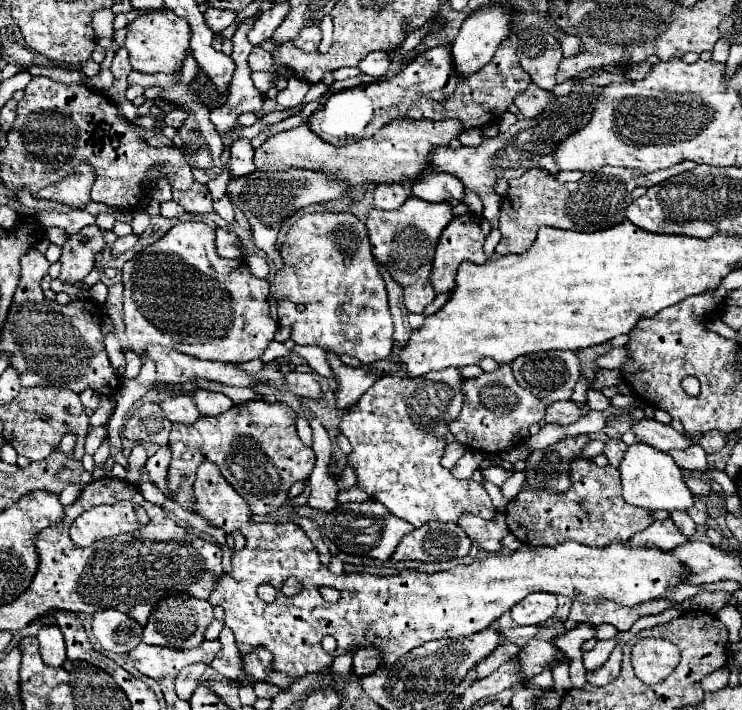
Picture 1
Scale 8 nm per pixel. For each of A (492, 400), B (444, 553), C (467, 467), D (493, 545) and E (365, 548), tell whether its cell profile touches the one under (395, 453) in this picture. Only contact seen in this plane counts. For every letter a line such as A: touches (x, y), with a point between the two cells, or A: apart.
A: touches (462, 406)
B: touches (438, 521)
C: touches (457, 477)
D: touches (479, 516)
E: touches (393, 513)

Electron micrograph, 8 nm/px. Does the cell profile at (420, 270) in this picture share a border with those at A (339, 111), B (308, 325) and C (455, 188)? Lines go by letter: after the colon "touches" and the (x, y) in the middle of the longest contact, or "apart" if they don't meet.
A: apart
B: touches (370, 244)
C: touches (426, 200)

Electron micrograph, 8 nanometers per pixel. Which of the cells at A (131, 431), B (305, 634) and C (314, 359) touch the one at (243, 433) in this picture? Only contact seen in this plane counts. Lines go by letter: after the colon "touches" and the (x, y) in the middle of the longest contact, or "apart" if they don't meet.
A: touches (170, 434)
B: touches (226, 481)
C: apart

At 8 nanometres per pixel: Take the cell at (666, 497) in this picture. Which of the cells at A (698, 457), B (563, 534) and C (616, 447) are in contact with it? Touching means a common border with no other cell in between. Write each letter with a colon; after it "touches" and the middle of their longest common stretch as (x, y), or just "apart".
A: touches (674, 460)
B: touches (625, 499)
C: touches (622, 458)

